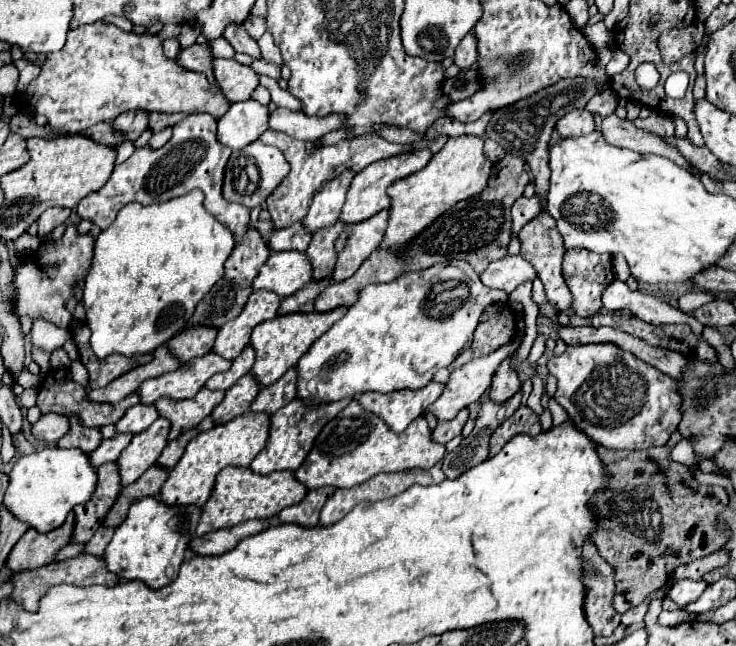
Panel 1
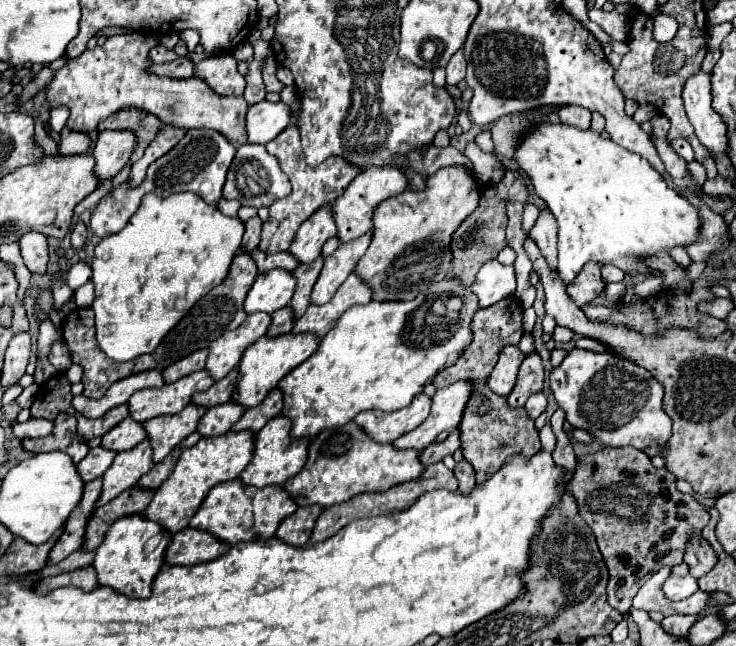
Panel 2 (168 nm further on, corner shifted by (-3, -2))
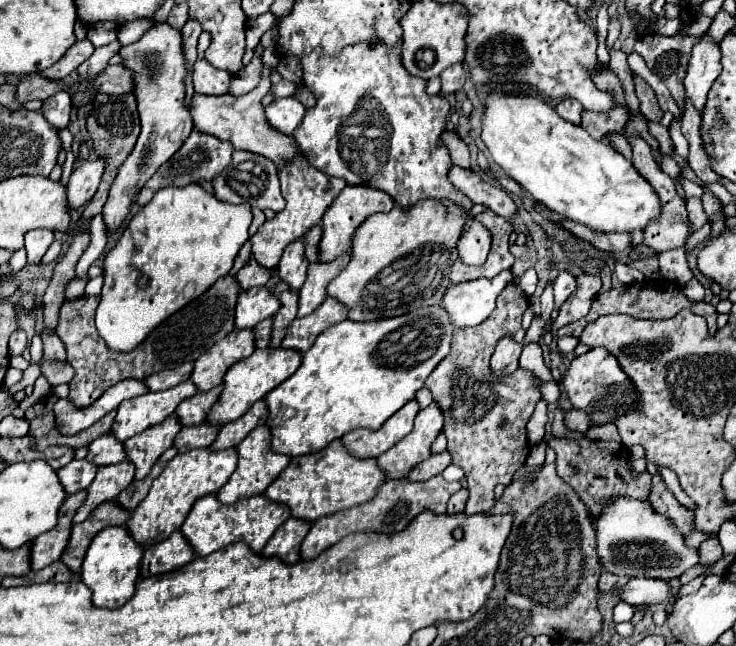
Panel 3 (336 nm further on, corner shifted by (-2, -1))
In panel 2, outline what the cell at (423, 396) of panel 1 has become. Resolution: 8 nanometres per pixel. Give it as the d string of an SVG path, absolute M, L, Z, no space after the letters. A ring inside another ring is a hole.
M416 394L414 400L400 412L360 412L356 424L378 444L390 444L402 434L414 430L426 420L432 400L426 394Z

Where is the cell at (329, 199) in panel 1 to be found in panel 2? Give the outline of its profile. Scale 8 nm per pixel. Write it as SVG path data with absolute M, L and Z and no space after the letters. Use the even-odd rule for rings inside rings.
M320 208L316 216L310 216L296 232L288 252L300 262L300 264L312 264L324 246L328 238L336 236L336 226L332 218L332 210Z

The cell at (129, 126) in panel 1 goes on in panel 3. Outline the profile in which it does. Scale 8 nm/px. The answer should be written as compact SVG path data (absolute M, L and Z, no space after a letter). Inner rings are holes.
M93 159L79 165L71 173L69 183L67 183L69 207L75 209L89 203L101 183L101 177L103 177L103 159Z

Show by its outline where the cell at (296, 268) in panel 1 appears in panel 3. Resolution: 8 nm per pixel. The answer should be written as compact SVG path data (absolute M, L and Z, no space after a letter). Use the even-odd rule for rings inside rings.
M265 285L251 291L241 291L235 309L235 327L255 327L261 319L273 317L275 311L279 311L279 299L275 299Z

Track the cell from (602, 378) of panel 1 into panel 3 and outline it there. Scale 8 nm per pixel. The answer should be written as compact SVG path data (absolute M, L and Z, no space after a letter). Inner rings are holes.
M597 347L579 357L575 357L561 379L561 385L575 409L585 411L591 417L591 425L607 425L615 419L627 415L637 407L639 391L631 385L631 379L619 367L619 361L607 353L607 349Z

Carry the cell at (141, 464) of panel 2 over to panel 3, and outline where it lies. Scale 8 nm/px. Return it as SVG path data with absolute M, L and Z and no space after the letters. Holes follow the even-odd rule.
M125 459L121 463L115 465L105 465L99 467L97 477L93 479L93 483L87 487L87 501L79 507L79 511L75 513L75 523L83 523L91 511L103 503L103 501L111 501L117 499L117 495L135 479L135 465Z

